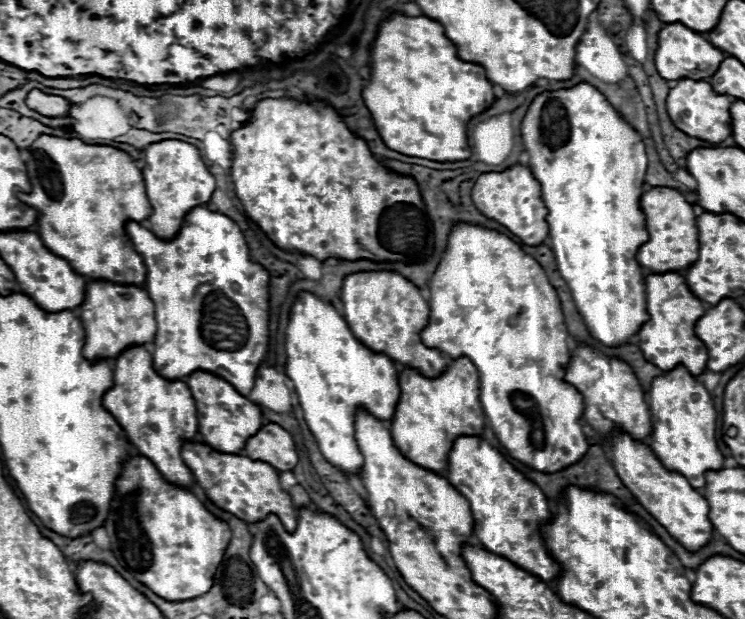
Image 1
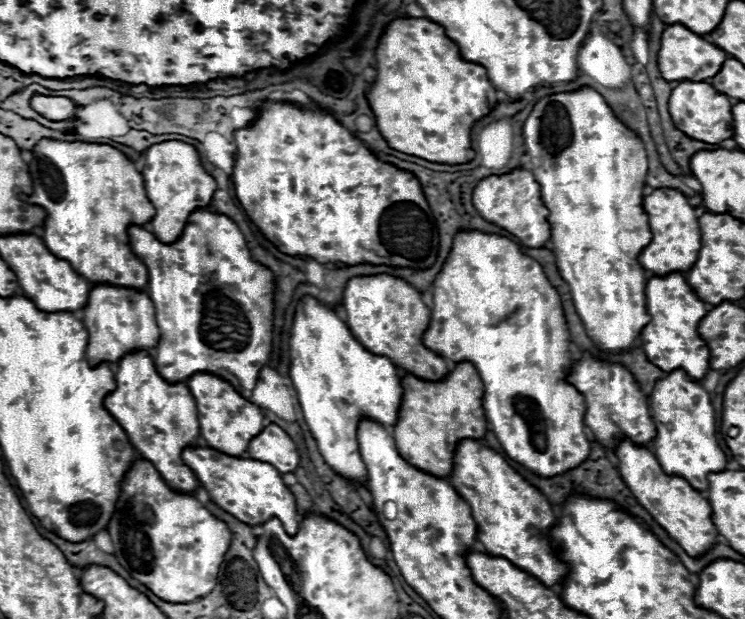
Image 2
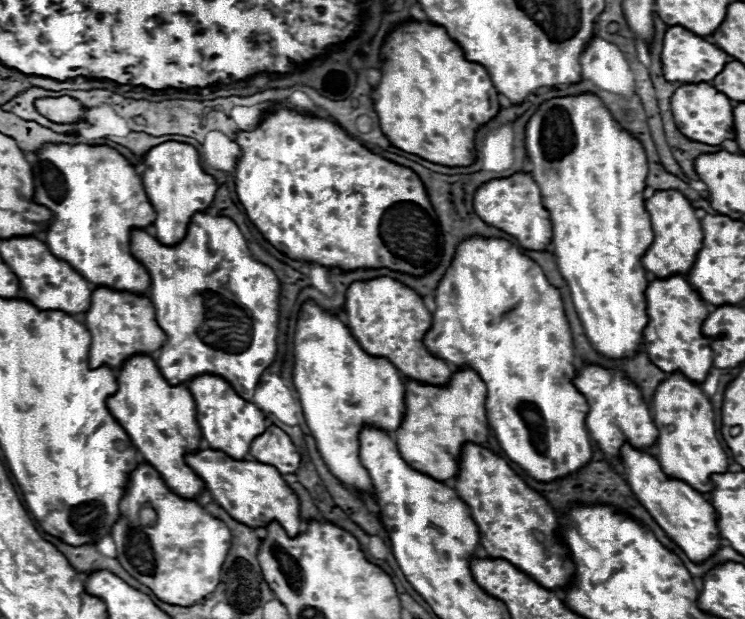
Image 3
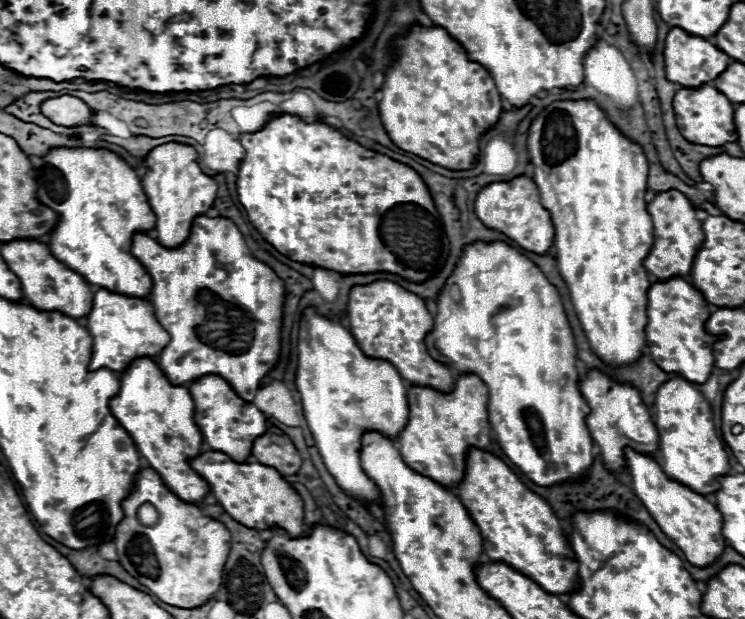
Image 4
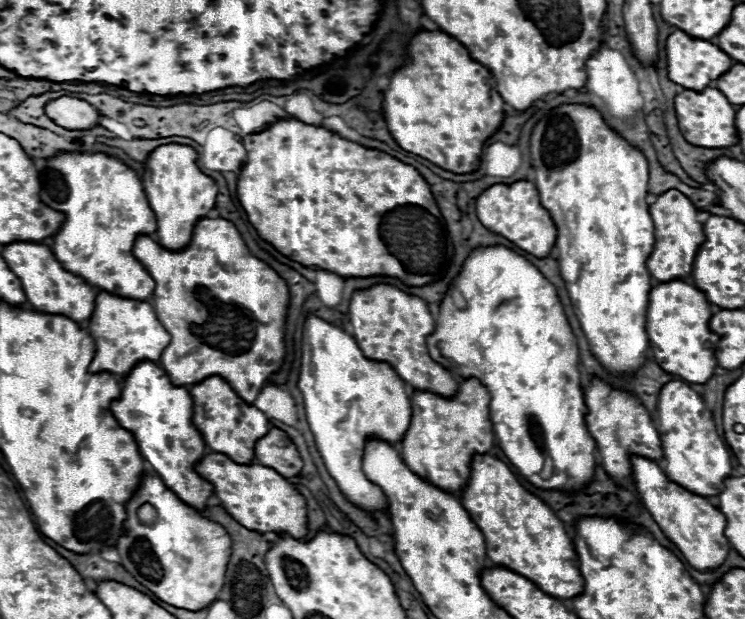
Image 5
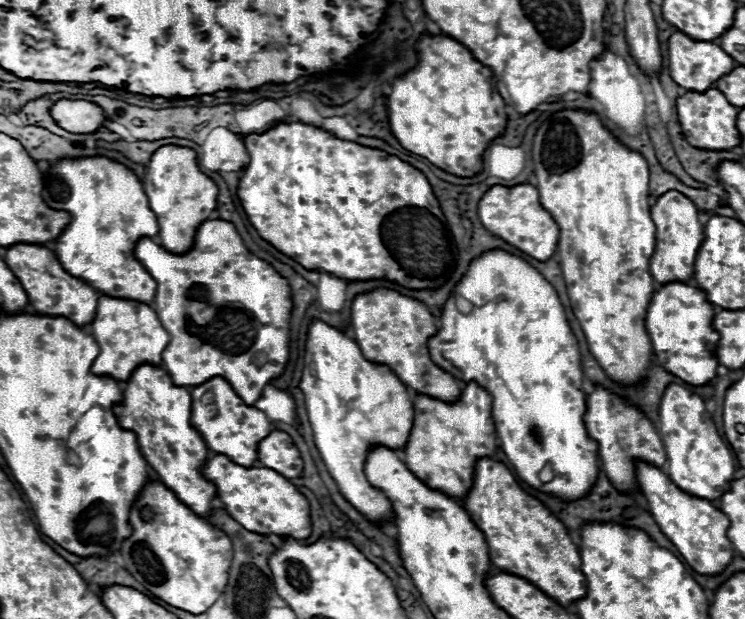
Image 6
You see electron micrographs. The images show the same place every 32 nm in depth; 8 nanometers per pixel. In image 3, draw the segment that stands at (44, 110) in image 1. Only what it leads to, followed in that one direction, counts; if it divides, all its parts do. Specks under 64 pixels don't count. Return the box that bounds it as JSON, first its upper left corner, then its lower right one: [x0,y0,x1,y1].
[36,96,86,124]

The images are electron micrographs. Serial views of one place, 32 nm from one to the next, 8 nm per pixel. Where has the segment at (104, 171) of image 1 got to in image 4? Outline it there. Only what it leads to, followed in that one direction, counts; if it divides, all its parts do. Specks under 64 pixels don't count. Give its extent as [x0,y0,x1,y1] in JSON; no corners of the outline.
[36,148,156,298]

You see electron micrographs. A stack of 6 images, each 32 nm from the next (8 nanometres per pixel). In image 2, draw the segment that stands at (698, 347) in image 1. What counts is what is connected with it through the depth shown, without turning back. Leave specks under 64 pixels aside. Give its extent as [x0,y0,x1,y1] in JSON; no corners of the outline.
[640,274,710,380]

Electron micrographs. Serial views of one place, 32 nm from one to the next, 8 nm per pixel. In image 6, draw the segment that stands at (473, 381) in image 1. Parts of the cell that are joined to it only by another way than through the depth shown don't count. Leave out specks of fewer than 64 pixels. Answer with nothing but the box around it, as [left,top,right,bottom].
[404,382,498,502]

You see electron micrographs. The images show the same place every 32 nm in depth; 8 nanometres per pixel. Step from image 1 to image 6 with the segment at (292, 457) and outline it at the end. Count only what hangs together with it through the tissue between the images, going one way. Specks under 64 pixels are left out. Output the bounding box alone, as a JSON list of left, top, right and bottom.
[258,430,304,478]

